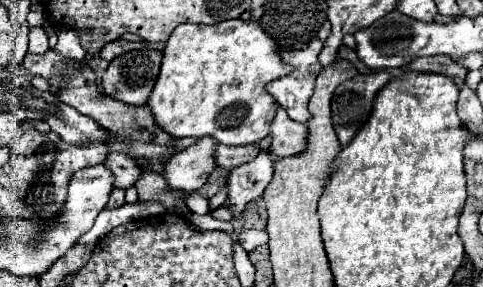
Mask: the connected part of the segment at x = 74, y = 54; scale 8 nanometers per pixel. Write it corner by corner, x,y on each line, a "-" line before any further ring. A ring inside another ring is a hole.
69,27
59,29
59,41
55,45
55,51
65,57
71,57
71,59
85,59
85,55
87,55
87,51
79,43
77,33

